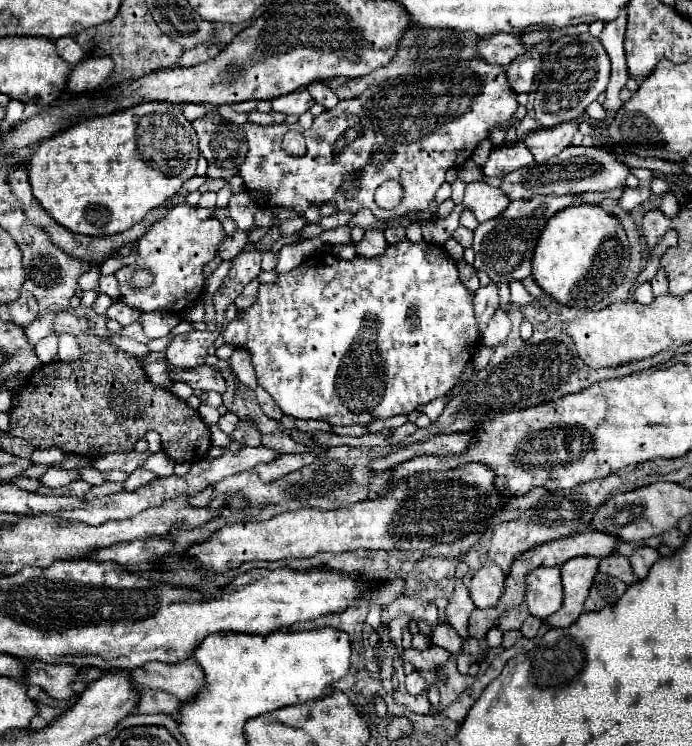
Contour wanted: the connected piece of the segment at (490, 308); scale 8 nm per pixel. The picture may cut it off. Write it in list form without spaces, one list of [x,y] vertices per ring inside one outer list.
[[[490,282],[488,286],[482,286],[474,294],[474,310],[476,310],[476,320],[478,320],[480,332],[486,330],[488,320],[494,316],[498,306],[500,306],[498,304],[498,286],[494,282]]]

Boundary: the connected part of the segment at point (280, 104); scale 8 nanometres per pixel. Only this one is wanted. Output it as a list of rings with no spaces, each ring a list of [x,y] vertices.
[[[296,90],[292,94],[284,94],[280,98],[274,98],[272,100],[272,106],[276,112],[282,112],[282,114],[304,114],[306,110],[310,110],[314,104],[312,96],[308,94],[308,90]]]

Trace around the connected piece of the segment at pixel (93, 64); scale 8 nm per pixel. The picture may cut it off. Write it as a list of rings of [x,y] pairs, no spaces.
[[[86,58],[74,66],[68,78],[68,92],[96,92],[108,80],[108,74],[112,74],[112,58]]]

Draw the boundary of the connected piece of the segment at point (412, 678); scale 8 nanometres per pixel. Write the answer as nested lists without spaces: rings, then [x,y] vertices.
[[[412,672],[412,674],[408,674],[408,678],[406,678],[406,686],[408,686],[408,692],[416,696],[416,694],[424,692],[426,682],[424,682],[424,678],[422,678],[418,672]]]

